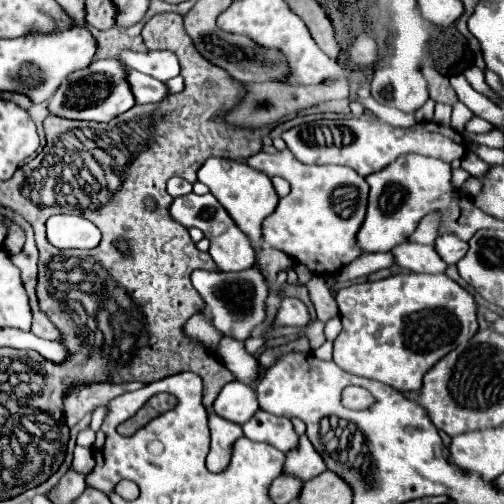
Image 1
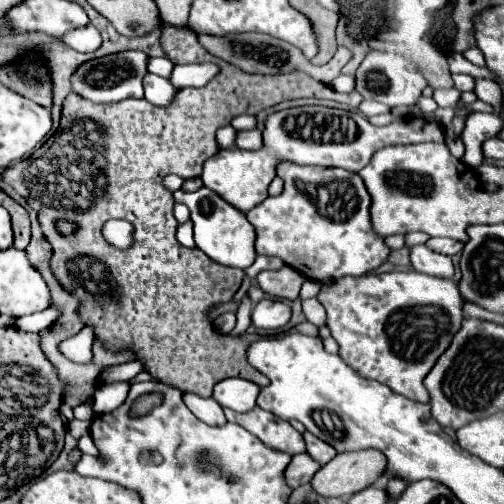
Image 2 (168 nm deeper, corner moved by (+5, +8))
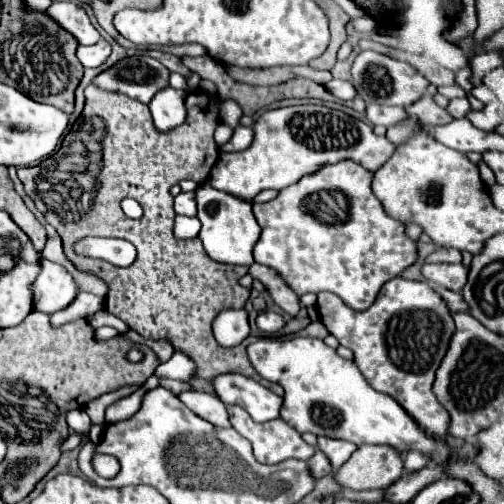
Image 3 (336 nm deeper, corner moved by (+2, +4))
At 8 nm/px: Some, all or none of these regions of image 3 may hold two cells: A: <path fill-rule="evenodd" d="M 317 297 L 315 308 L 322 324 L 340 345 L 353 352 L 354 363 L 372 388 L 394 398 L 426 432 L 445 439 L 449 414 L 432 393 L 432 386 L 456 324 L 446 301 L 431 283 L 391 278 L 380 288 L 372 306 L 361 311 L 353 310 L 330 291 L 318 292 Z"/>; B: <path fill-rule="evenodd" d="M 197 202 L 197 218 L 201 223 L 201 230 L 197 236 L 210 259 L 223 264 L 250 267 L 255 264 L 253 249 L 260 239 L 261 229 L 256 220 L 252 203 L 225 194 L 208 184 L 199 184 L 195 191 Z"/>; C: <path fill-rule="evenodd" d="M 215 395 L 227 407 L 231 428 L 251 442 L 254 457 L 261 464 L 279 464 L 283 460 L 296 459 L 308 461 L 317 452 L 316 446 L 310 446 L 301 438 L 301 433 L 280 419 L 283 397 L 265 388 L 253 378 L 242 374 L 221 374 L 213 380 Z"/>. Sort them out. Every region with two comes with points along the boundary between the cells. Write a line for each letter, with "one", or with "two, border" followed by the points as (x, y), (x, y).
A: one
B: one
C: two, border (226, 406), (230, 404), (240, 406), (256, 422), (279, 417)

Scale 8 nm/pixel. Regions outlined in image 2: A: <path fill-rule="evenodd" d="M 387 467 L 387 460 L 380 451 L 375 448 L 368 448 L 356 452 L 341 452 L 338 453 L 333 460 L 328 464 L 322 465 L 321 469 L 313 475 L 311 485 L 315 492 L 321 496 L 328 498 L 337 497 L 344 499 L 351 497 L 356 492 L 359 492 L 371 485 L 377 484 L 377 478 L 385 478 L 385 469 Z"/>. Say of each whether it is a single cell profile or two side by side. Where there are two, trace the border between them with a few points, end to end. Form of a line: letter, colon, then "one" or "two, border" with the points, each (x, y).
A: one

